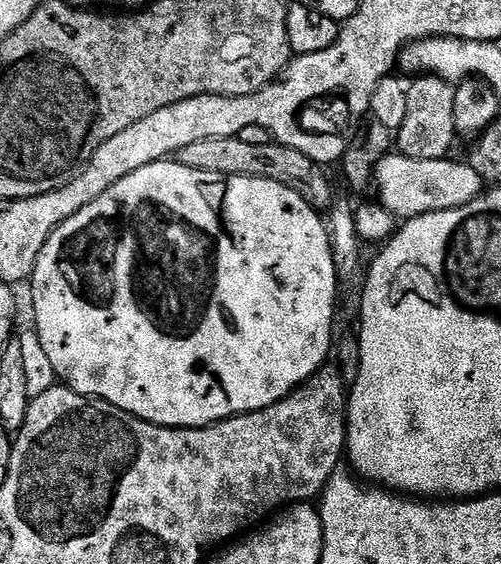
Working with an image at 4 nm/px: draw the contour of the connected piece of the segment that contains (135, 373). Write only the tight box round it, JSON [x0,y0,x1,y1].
[32,160,340,428]

